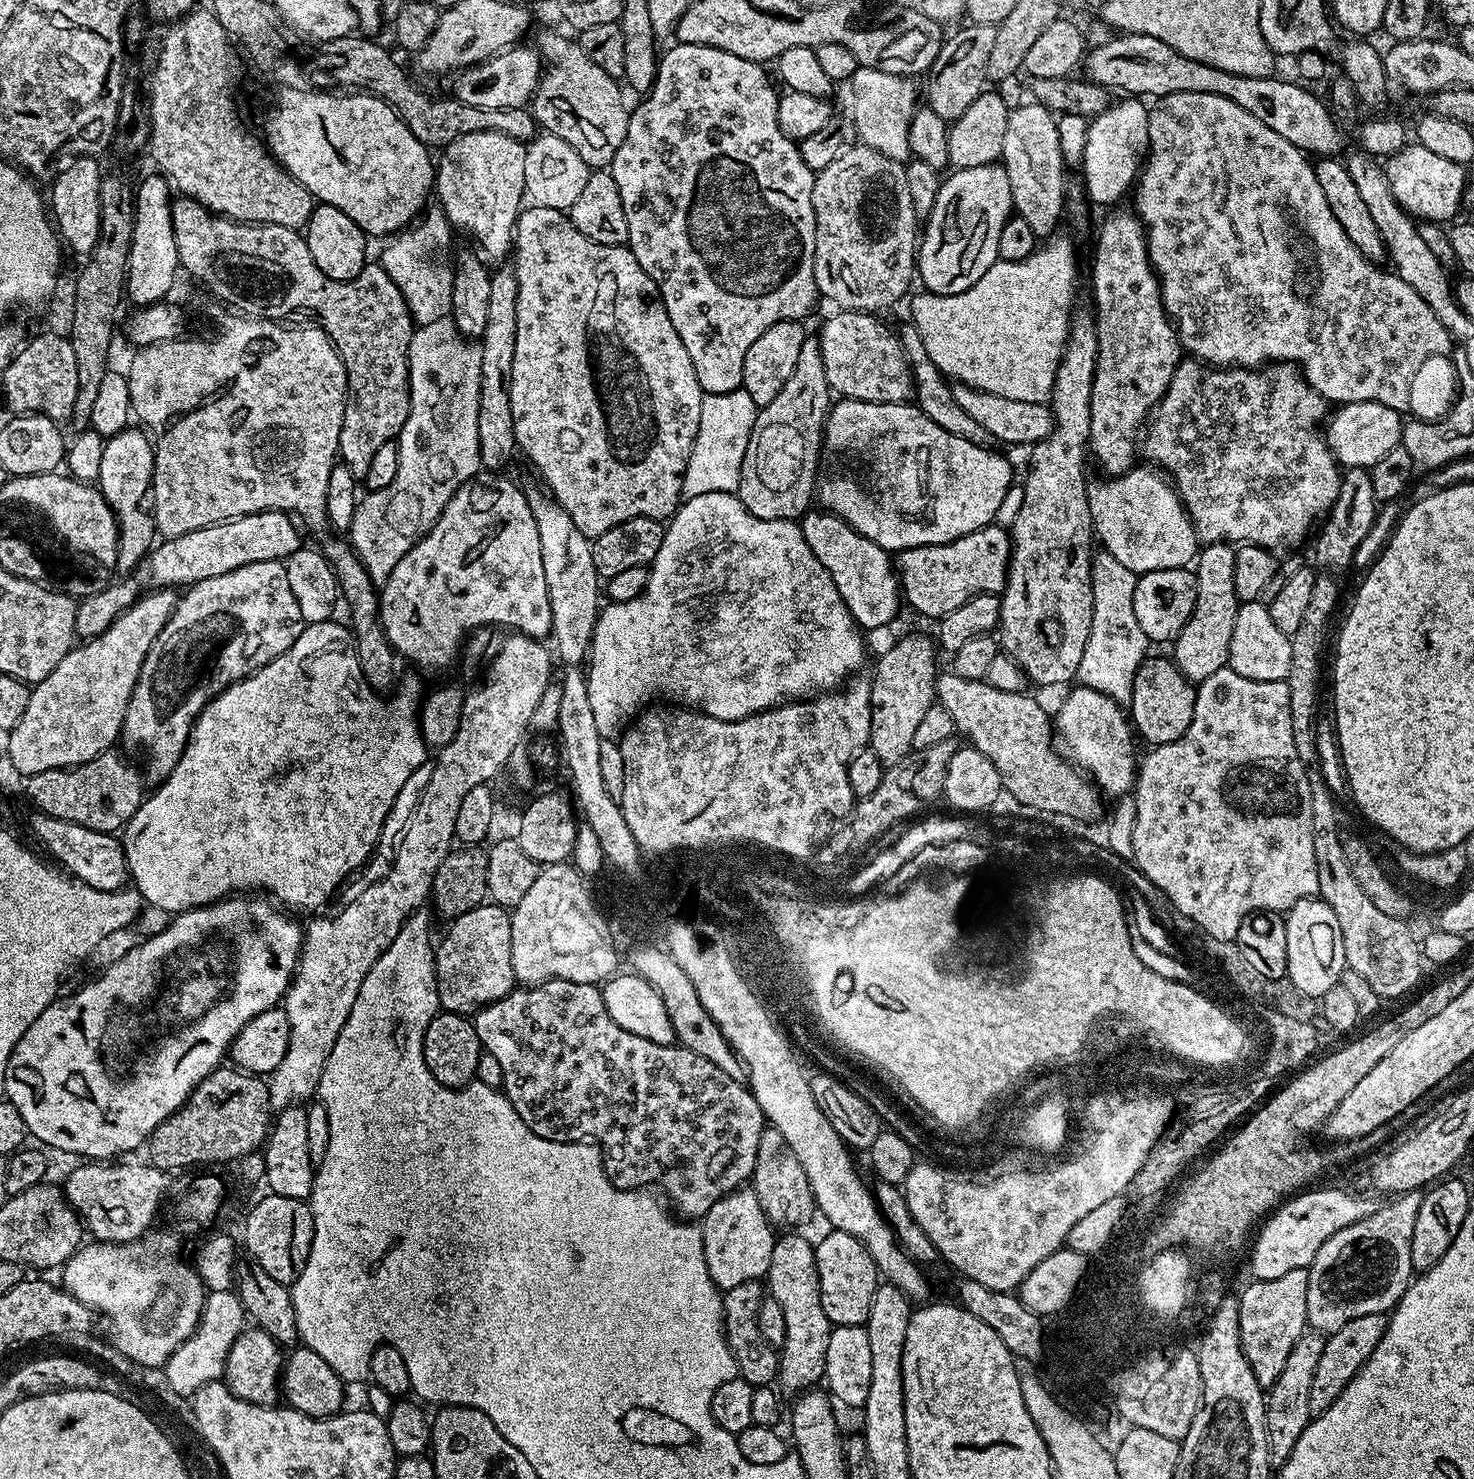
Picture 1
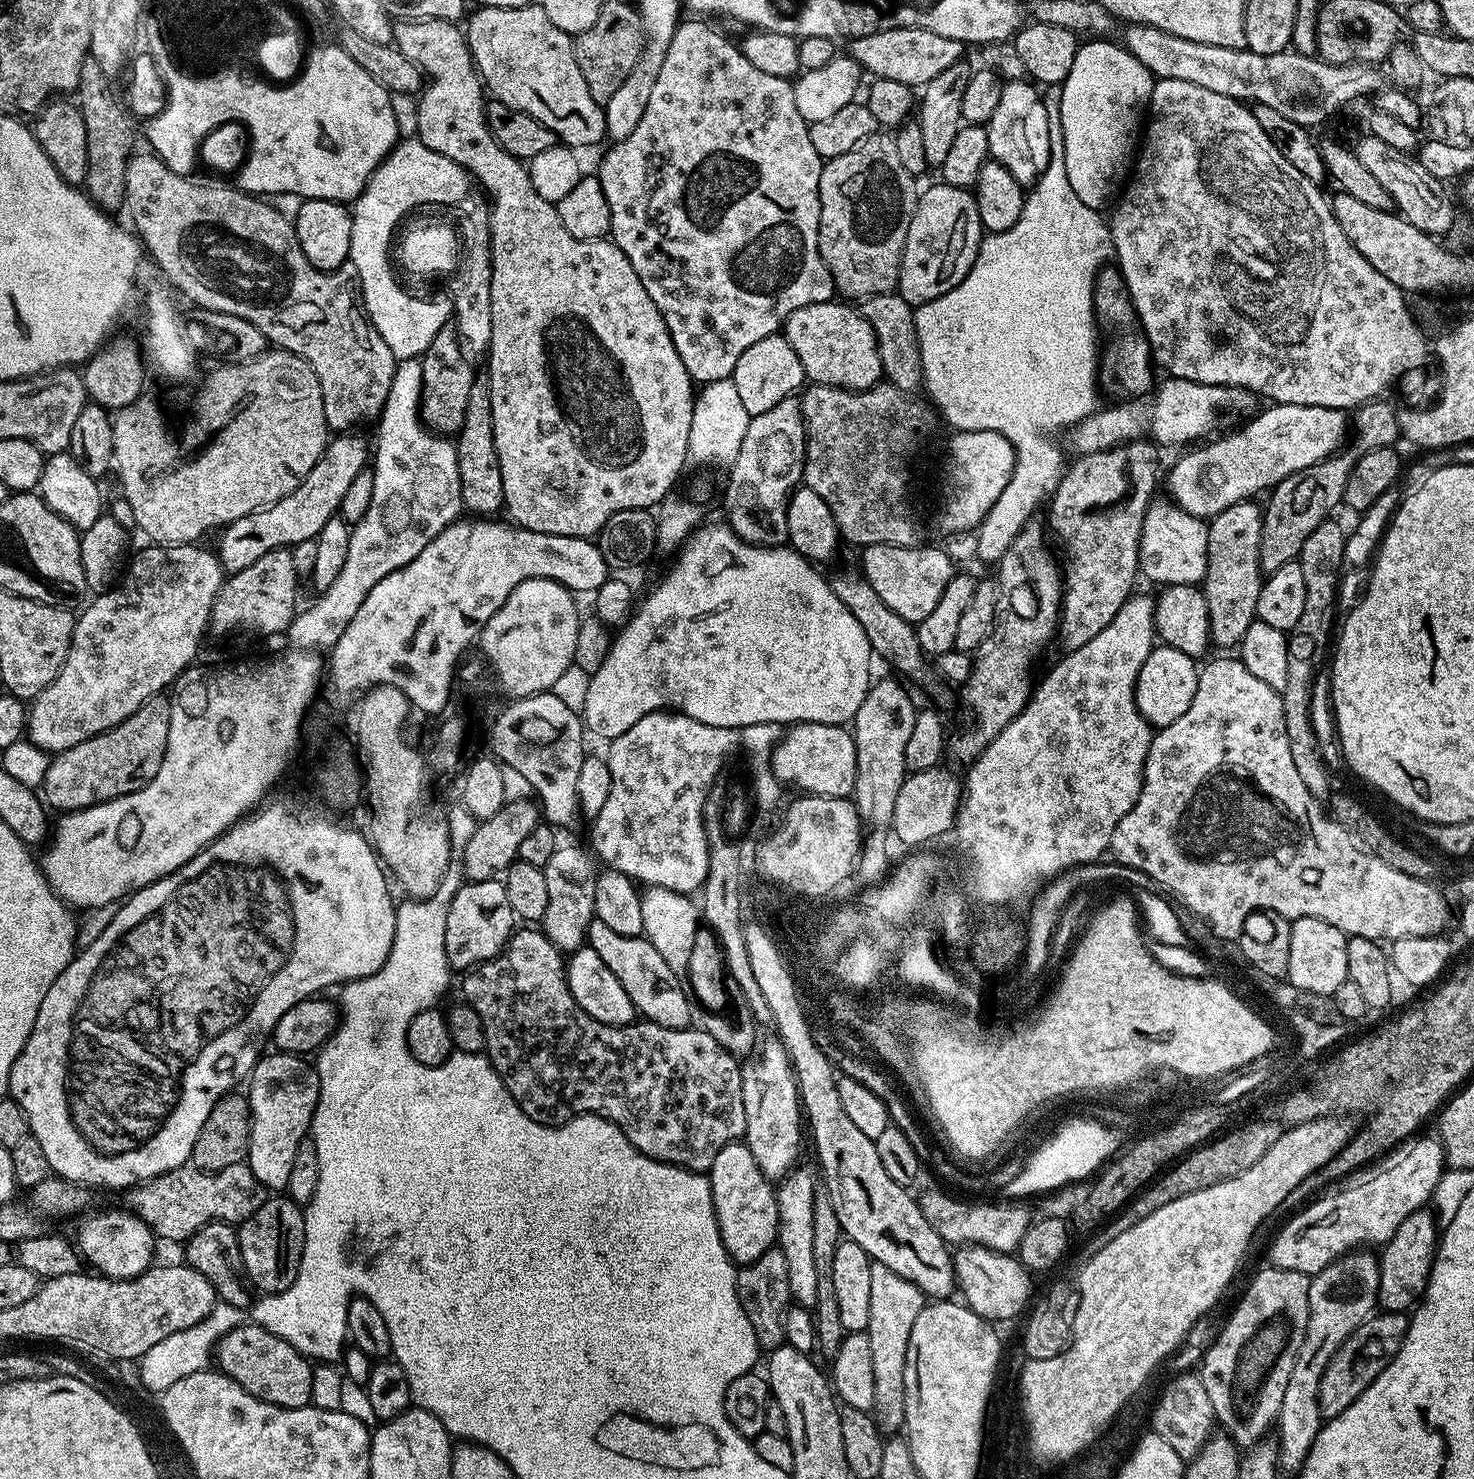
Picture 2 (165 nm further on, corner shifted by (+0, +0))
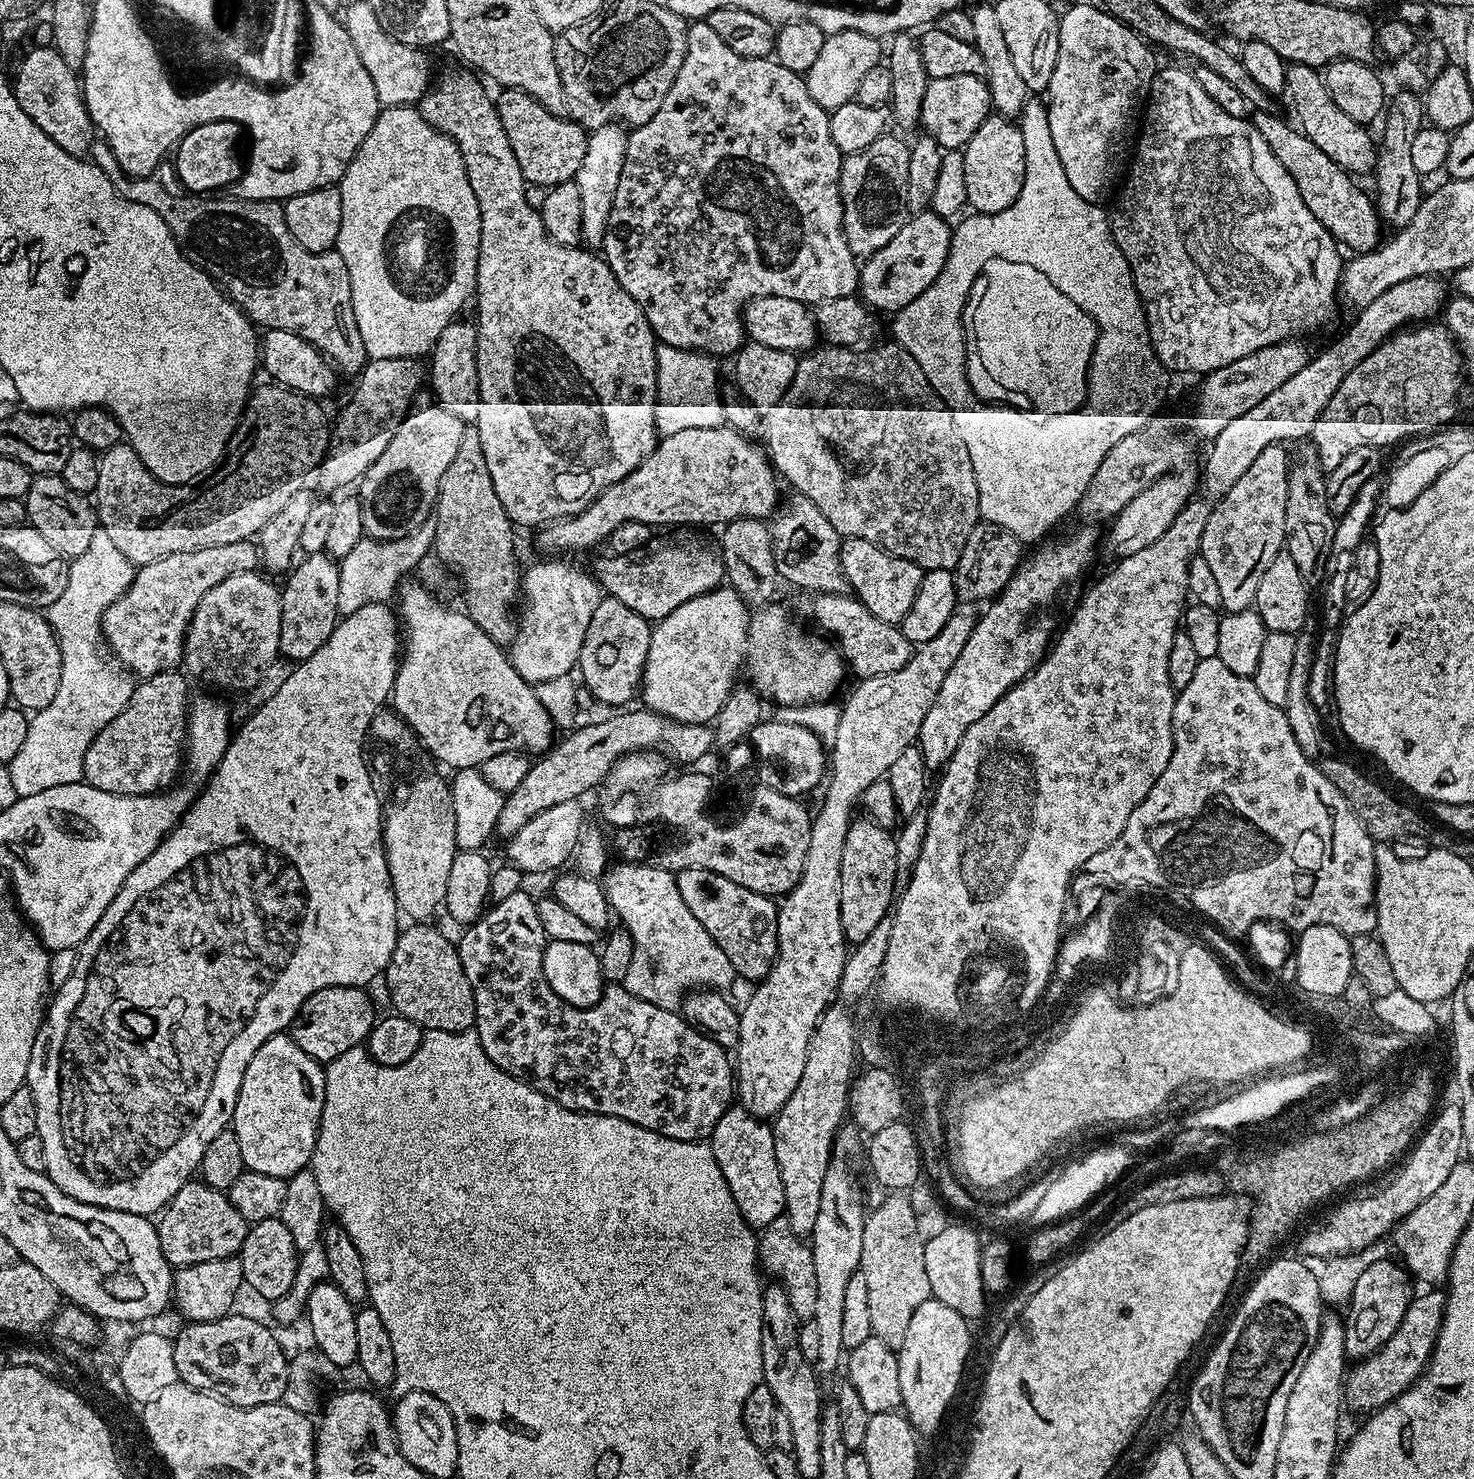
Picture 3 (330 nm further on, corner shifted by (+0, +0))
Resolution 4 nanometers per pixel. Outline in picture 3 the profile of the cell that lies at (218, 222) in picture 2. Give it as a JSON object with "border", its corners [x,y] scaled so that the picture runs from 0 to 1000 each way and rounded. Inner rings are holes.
{"border":[[[70,93],[63,94],[61,108],[62,110],[66,112],[73,118],[75,123],[79,127],[81,132],[85,133],[88,137],[94,137],[96,139],[102,139],[102,142],[104,142],[104,145],[107,145],[107,147],[110,147],[110,150],[113,150],[113,153],[115,153],[115,158],[118,158],[121,166],[125,170],[125,174],[130,178],[134,178],[134,180],[138,182],[140,186],[152,195],[153,199],[168,213],[169,216],[172,219],[176,220],[177,222],[197,223],[197,226],[202,226],[205,229],[208,229],[208,231],[210,231],[210,234],[213,234],[216,237],[233,254],[234,252],[235,254],[241,255],[247,249],[247,247],[250,245],[250,243],[248,239],[248,234],[246,234],[246,226],[243,226],[243,218],[240,215],[239,194],[237,193],[237,185],[235,183],[235,177],[232,177],[230,170],[227,169],[225,170],[211,170],[205,166],[202,166],[202,164],[199,164],[199,158],[197,158],[197,153],[194,153],[192,137],[186,135],[166,135],[165,134],[161,134],[161,135],[142,135],[145,134],[142,134],[138,131],[123,131],[123,133],[119,133],[118,130],[113,130],[106,122],[106,120],[88,120],[81,114],[77,101],[75,101],[75,99]]]}

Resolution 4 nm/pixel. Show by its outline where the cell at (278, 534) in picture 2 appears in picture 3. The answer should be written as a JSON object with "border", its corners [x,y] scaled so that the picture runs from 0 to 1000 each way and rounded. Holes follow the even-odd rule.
{"border":[[[276,241],[275,242],[256,242],[256,243],[250,243],[247,247],[247,249],[244,252],[243,256],[241,258],[241,259],[242,258],[242,263],[239,264],[236,274],[231,277],[228,287],[227,284],[225,287],[223,304],[220,306],[216,317],[218,330],[216,332],[218,333],[219,333],[218,332],[229,332],[228,333],[230,333],[233,331],[230,331],[230,330],[233,330],[235,327],[241,328],[244,323],[248,320],[248,318],[251,318],[251,315],[254,315],[254,312],[256,312],[259,304],[262,304],[262,302],[265,302],[265,296],[267,296],[267,291],[270,291],[270,288],[274,285],[274,281],[286,264],[285,259],[287,257],[288,259],[289,249],[288,247],[287,249],[285,245],[284,243]]]}

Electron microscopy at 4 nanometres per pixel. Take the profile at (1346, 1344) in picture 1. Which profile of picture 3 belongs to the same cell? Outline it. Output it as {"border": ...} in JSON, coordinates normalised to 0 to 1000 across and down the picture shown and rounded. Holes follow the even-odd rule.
{"border":[[[966,872],[957,880],[954,888],[951,888],[951,894],[948,894],[948,899],[943,902],[943,905],[932,915],[925,920],[921,920],[914,926],[912,932],[911,949],[921,952],[925,956],[930,956],[940,951],[946,945],[951,943],[959,934],[966,928],[972,913],[974,911],[976,899],[980,890],[979,873]]]}

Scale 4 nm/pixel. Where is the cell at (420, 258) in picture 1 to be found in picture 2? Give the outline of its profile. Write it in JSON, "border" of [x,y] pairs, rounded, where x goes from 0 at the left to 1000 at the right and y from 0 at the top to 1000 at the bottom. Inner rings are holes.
{"border":[[[284,93],[279,94],[272,94],[252,116],[247,130],[242,133],[238,141],[237,177],[242,181],[246,208],[269,244],[287,241],[297,223],[305,218],[307,210],[307,206],[282,206],[282,203],[277,203],[277,200],[269,197],[269,192],[266,192],[266,187],[263,187],[263,181],[261,181],[261,162],[263,162],[263,154],[266,154],[266,149],[269,149],[277,138],[282,138],[282,135],[314,136],[319,125],[318,117],[311,110],[292,101],[292,99]]]}

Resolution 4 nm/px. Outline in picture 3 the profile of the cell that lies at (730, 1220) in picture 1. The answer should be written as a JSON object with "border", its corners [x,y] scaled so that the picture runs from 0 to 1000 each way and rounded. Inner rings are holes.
{"border":[[[495,748],[484,761],[482,769],[482,776],[487,786],[487,791],[490,791],[490,796],[493,796],[493,802],[495,802],[495,807],[508,830],[517,832],[522,829],[525,824],[533,822],[533,807],[531,807],[531,794],[528,794],[528,783],[525,783],[523,759],[519,759],[516,755],[510,755],[505,749]]]}

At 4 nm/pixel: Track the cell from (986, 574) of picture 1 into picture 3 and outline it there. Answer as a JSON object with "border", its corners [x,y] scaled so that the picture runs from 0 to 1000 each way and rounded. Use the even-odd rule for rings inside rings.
{"border":[[[585,364],[573,364],[571,367],[570,379],[576,398],[581,406],[589,410],[593,418],[607,423],[615,418],[615,412],[617,412],[620,402],[623,402],[623,396],[626,394],[628,385],[615,377],[604,376],[600,371],[594,370],[593,366],[588,366]]]}

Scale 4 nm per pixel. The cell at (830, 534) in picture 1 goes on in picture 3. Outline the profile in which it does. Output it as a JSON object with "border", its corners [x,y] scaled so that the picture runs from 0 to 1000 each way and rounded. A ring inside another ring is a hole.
{"border":[[[491,288],[486,290],[468,290],[461,291],[460,293],[451,294],[450,297],[446,300],[445,304],[439,308],[436,313],[434,314],[429,319],[426,320],[422,326],[418,326],[417,329],[414,329],[408,335],[403,339],[400,339],[400,342],[398,342],[398,345],[395,345],[391,349],[385,349],[383,352],[375,352],[374,354],[370,354],[363,360],[364,371],[366,375],[385,375],[388,372],[393,372],[395,371],[402,371],[404,368],[409,368],[412,366],[414,361],[417,361],[417,358],[419,358],[419,356],[422,356],[422,353],[438,353],[443,356],[447,354],[459,354],[456,356],[478,356],[475,354],[486,354],[491,356],[495,354],[496,352],[507,350],[509,352],[518,352],[523,350],[527,346],[526,340],[529,338],[529,330],[526,328],[528,325],[528,320],[524,315],[523,310],[520,308],[518,302],[512,303],[507,298],[507,296],[498,289]]]}

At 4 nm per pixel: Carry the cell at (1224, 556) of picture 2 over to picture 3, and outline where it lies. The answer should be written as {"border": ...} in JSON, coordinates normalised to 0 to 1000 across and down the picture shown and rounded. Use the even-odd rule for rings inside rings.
{"border":[[[862,300],[851,310],[851,315],[834,329],[834,331],[822,341],[822,347],[818,353],[818,358],[815,358],[813,375],[821,383],[824,391],[826,393],[826,404],[828,411],[831,414],[846,414],[852,408],[853,394],[856,394],[856,388],[859,388],[862,380],[872,370],[871,359],[872,358],[872,337],[874,336],[874,317],[875,306],[873,302]]]}

